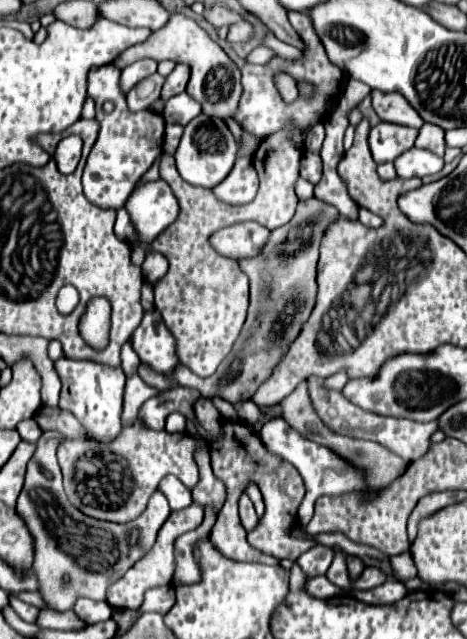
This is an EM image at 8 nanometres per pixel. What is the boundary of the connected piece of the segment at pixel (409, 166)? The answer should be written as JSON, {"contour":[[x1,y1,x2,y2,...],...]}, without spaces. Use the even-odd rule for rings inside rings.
{"contour":[[412,147,394,161,394,167,398,179,426,177,426,175,436,175,444,167,444,159,424,149]]}

